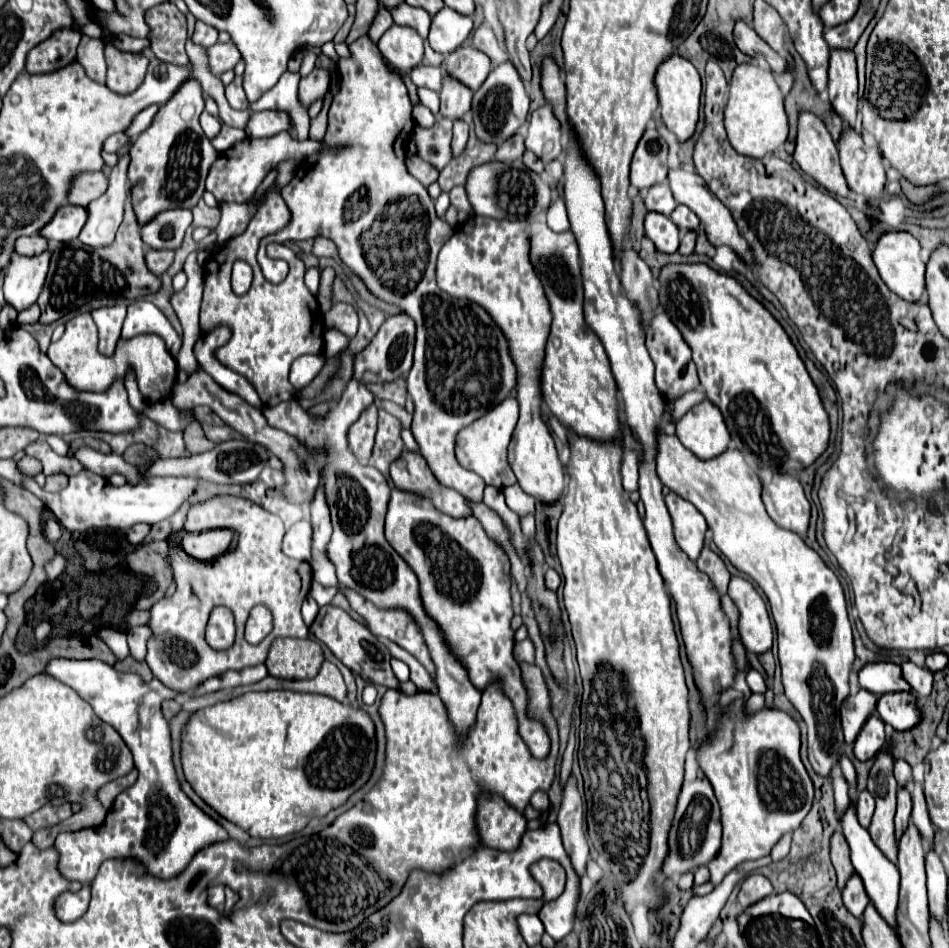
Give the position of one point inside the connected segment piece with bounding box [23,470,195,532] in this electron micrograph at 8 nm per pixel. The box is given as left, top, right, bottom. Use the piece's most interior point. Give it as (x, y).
(89, 501)

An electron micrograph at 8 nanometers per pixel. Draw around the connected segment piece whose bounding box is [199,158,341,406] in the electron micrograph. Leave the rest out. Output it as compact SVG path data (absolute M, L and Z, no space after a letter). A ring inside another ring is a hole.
M283 160L275 166L277 178L275 178L275 188L269 190L255 212L253 220L249 222L247 230L229 242L225 242L221 248L217 248L205 262L203 266L203 302L201 302L199 326L201 332L211 332L217 326L229 326L231 328L231 340L215 351L215 356L223 365L237 374L245 376L253 388L257 390L259 398L263 404L277 406L287 400L301 400L301 398L315 398L317 394L323 392L325 384L335 378L339 372L339 358L327 358L323 364L323 370L315 376L315 380L307 388L293 388L291 382L287 380L287 370L291 362L301 356L301 354L321 354L323 350L323 314L319 310L317 298L307 290L303 284L303 274L305 274L305 264L297 258L295 252L284 244L270 243L266 247L267 255L273 259L287 260L289 264L289 276L281 284L271 284L265 280L255 254L257 254L257 244L261 240L261 234L271 234L277 232L283 224L287 224L287 204L281 198L281 188L287 186L295 174L297 160ZM237 260L253 260L249 262L255 270L255 278L251 284L251 290L243 296L235 296L229 284L231 276L231 266Z

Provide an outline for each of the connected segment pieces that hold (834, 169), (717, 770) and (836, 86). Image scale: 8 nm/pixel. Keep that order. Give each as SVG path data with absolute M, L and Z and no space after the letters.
M799 112L799 122L797 122L797 148L793 154L795 162L801 166L805 174L809 174L817 184L821 184L825 190L837 194L837 196L847 196L851 190L847 188L843 170L839 166L839 152L835 142L831 140L831 134L827 132L825 124L811 112Z
M743 700L733 702L727 714L719 716L709 742L697 752L697 762L721 806L723 846L709 862L713 886L741 862L767 856L783 834L799 828L815 794L799 756L801 730L797 722L777 708L765 708L753 716L745 716L743 708Z
M831 50L827 90L835 114L853 128L857 116L857 66L853 52Z

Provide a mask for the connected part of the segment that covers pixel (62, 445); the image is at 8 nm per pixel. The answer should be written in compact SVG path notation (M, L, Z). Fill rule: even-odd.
M43 436L45 440L47 440L47 444L61 456L61 454L67 454L67 450L69 450L69 444L63 440L63 438L59 438L59 436Z

